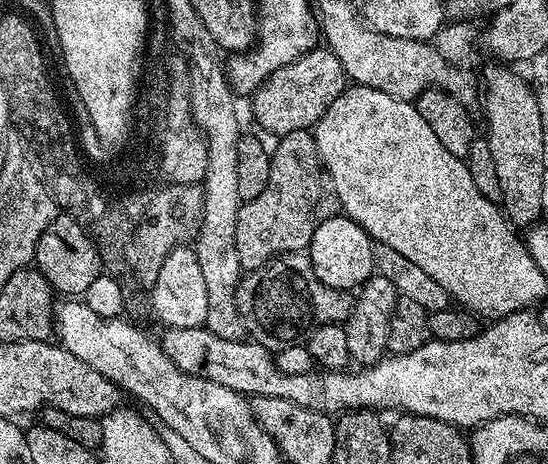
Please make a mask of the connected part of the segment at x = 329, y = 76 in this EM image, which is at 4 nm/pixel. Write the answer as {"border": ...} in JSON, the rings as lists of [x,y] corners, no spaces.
{"border":[[[316,47],[265,78],[253,94],[255,102],[251,109],[255,112],[256,123],[274,135],[310,130],[323,118],[325,111],[329,111],[333,99],[348,87],[349,78],[345,67],[341,67],[341,59],[337,59],[331,49]]]}

